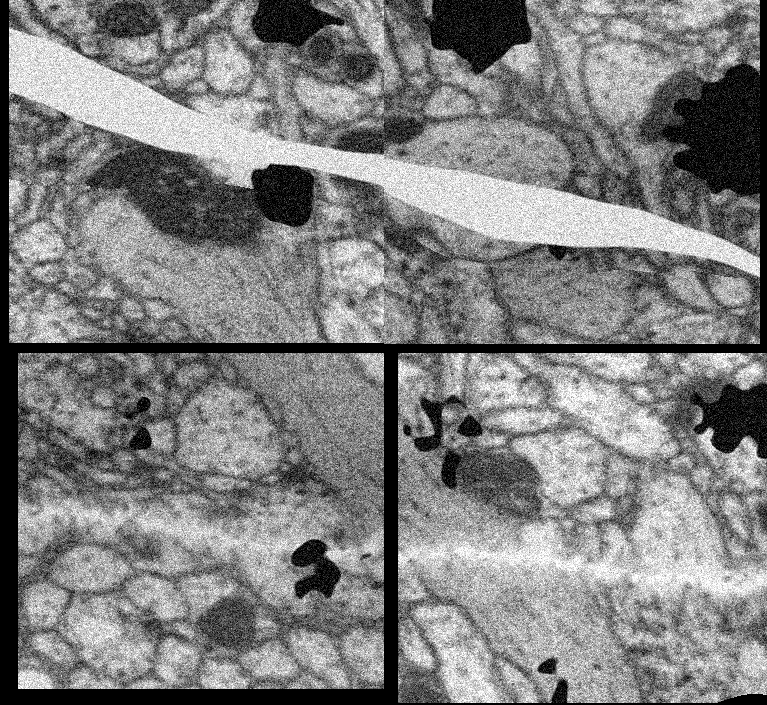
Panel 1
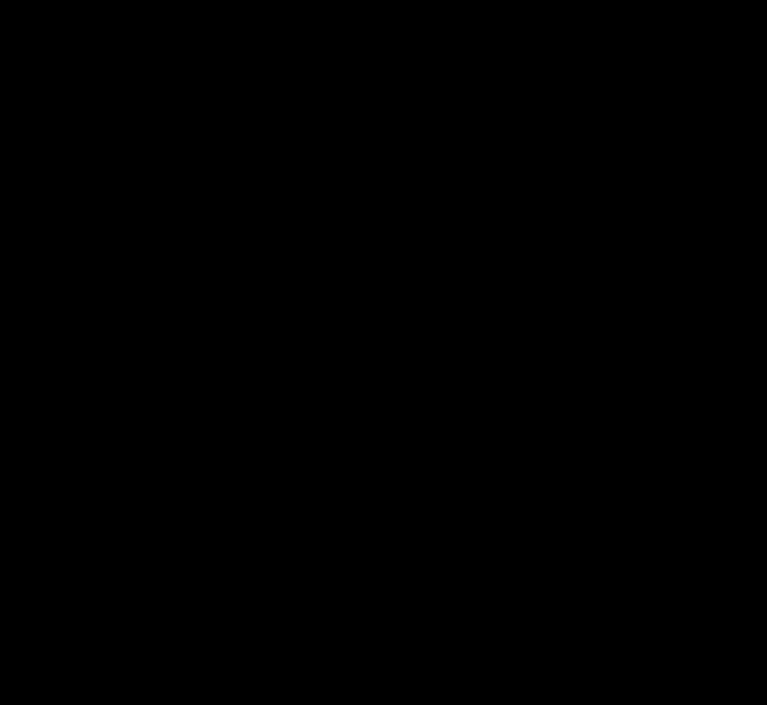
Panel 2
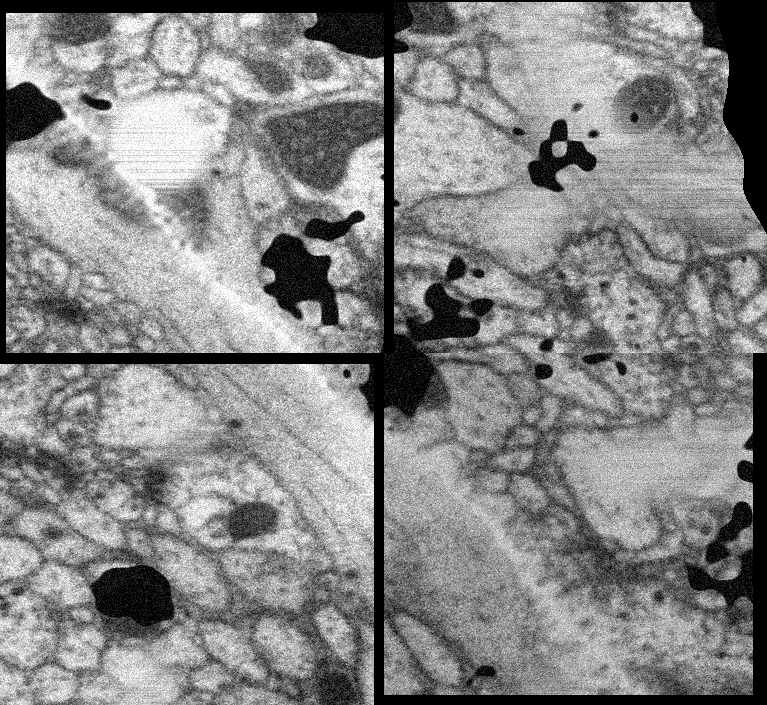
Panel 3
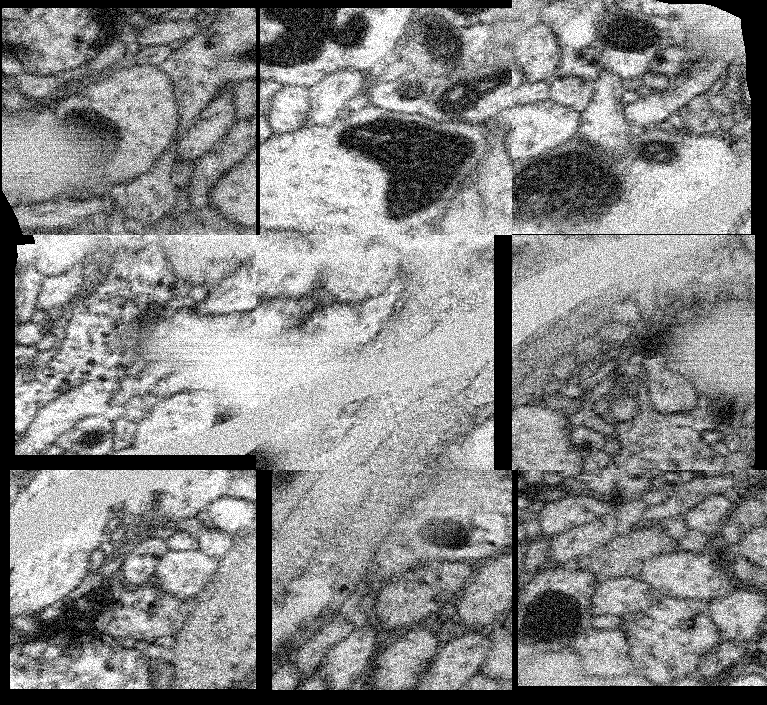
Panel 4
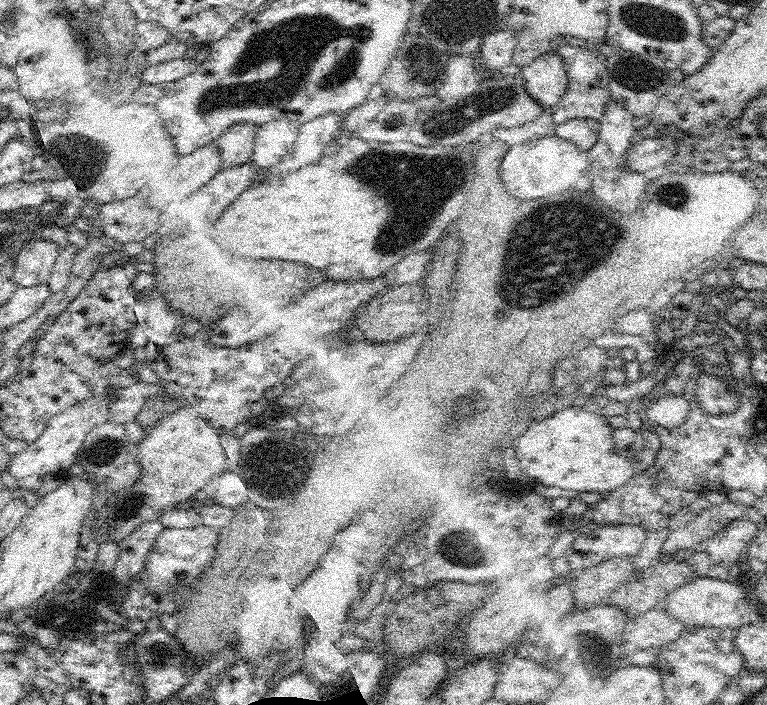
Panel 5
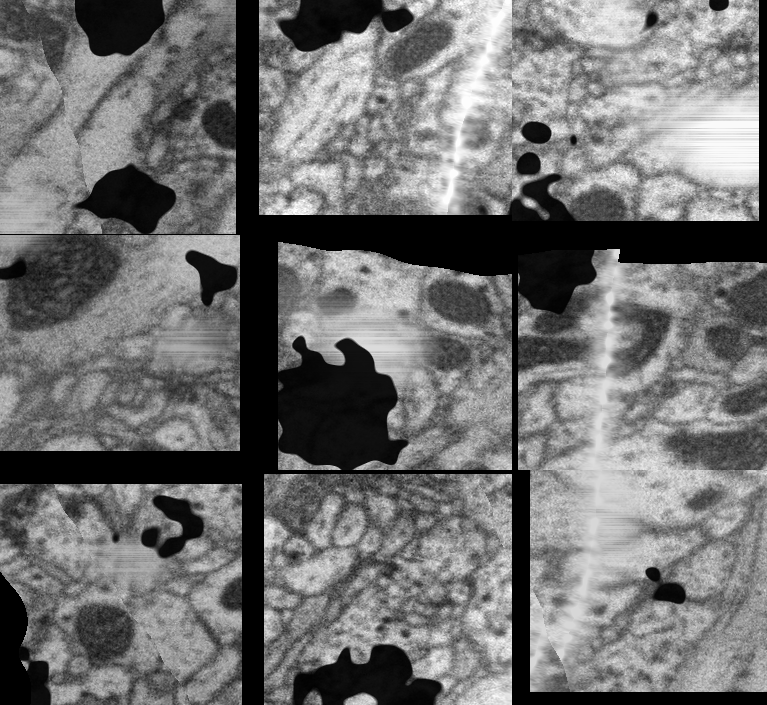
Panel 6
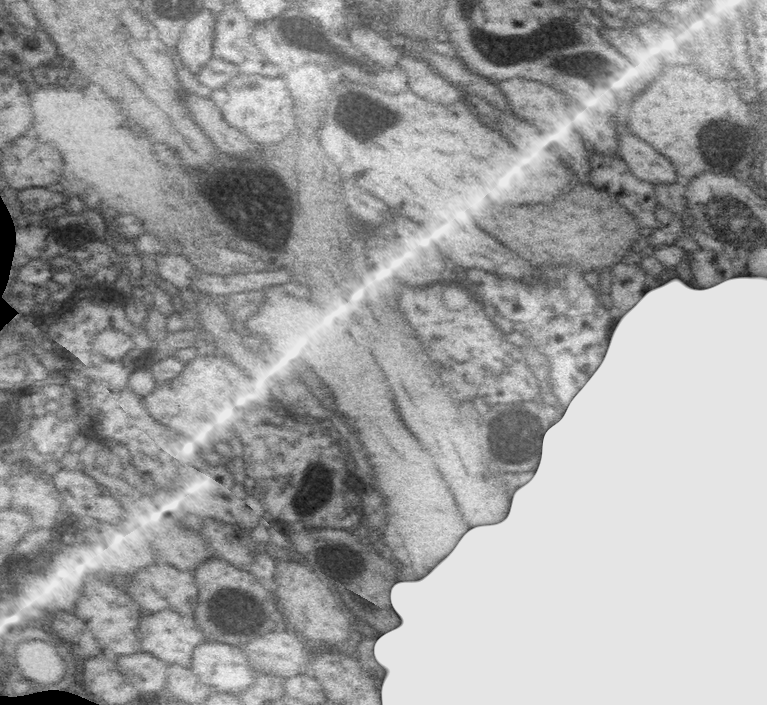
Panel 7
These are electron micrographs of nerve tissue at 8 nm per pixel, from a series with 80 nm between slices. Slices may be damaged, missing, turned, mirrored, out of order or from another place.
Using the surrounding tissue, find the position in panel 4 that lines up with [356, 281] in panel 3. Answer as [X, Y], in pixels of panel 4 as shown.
[331, 295]

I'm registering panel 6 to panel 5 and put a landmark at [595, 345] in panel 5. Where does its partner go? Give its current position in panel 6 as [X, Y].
[102, 366]

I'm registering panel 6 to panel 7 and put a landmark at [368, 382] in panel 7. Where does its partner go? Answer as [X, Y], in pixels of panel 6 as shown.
[184, 8]

